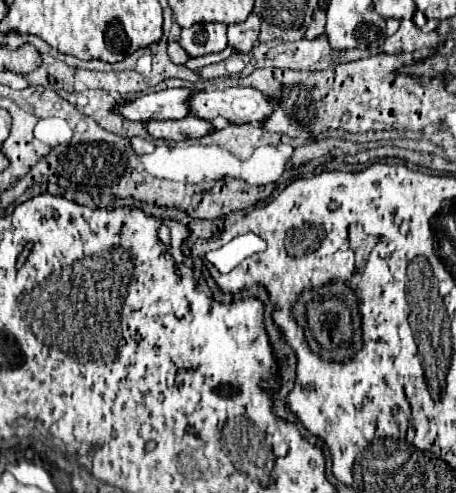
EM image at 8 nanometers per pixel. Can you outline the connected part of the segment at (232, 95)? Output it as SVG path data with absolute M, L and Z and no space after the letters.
M230 87L226 91L198 91L190 101L192 113L202 119L224 117L230 123L262 123L274 113L274 99L254 87Z

